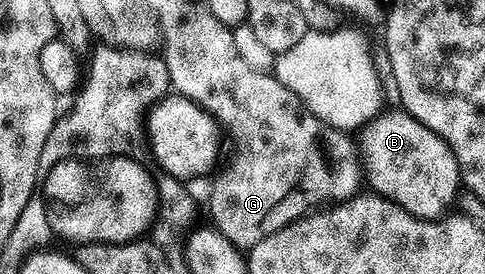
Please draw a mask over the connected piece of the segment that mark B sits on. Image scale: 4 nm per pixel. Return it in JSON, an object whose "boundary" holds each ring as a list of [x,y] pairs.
{"boundary":[[[384,112],[360,132],[359,156],[363,162],[364,180],[377,196],[393,201],[412,217],[423,221],[441,219],[458,200],[457,188],[460,190],[463,185],[461,168],[444,141],[410,113],[396,112]]]}

